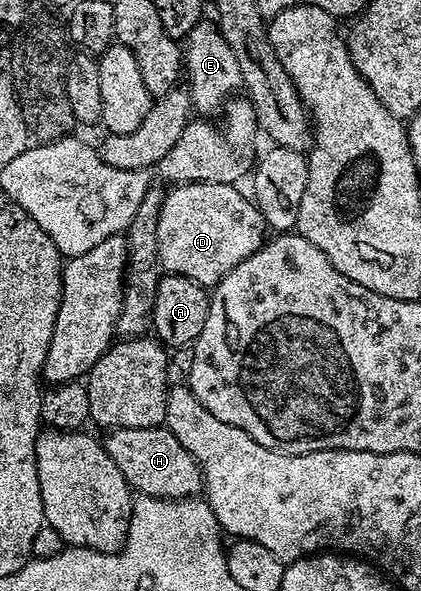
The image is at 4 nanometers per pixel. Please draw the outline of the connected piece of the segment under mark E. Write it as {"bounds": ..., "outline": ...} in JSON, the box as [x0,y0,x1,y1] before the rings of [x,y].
{"bounds":[184,21,242,117],"outline":[[[203,21],[193,27],[188,32],[184,40],[184,79],[188,84],[190,92],[191,108],[199,116],[210,117],[213,113],[221,112],[224,104],[235,94],[234,90],[242,87],[242,78],[240,77],[240,64],[236,61],[236,53],[232,53],[232,49],[228,49],[228,41],[224,41],[224,37],[218,32],[218,24],[214,21]]]}

